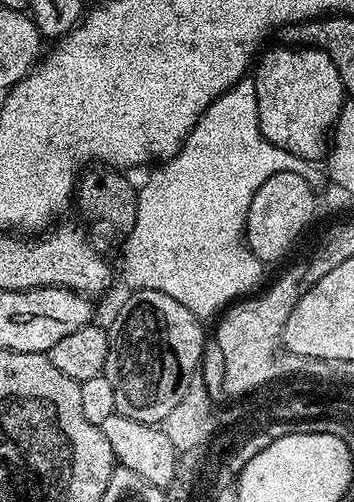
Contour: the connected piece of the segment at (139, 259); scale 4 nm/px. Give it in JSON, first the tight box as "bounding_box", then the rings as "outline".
{"bounding_box":[119,78,317,321],"outline":[[[252,78],[240,79],[230,91],[223,92],[219,98],[211,101],[211,105],[207,105],[207,109],[201,114],[197,124],[190,129],[185,144],[179,149],[179,153],[175,157],[164,160],[160,166],[153,169],[158,169],[158,171],[153,171],[149,175],[149,179],[153,183],[140,184],[137,192],[135,225],[130,229],[127,238],[124,240],[124,243],[126,242],[125,260],[121,263],[121,271],[119,267],[120,278],[122,275],[125,278],[126,285],[133,291],[155,289],[159,293],[167,293],[167,297],[175,297],[175,301],[179,301],[179,305],[191,309],[191,313],[202,321],[208,321],[216,311],[219,311],[218,313],[224,312],[234,301],[248,296],[254,290],[252,287],[261,279],[263,264],[261,260],[256,259],[250,253],[243,238],[245,218],[255,193],[259,193],[259,185],[263,185],[263,181],[267,181],[267,177],[275,177],[275,173],[299,173],[304,179],[313,181],[316,180],[317,175],[317,171],[313,167],[316,167],[314,160],[295,157],[295,153],[287,153],[285,149],[279,149],[279,145],[271,145],[271,141],[267,141],[267,137],[263,137],[263,133],[259,129],[259,101],[255,97],[255,85]]]}

